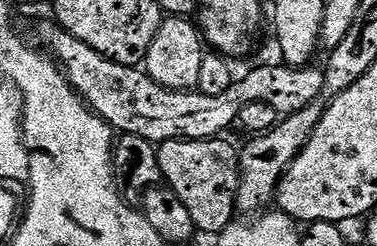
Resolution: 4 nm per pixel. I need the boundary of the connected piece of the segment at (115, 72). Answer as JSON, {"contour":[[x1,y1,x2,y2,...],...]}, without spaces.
{"contour":[[49,23,39,31,38,37,57,61,79,97,103,117,111,129,119,134,140,135,140,139,154,142,157,137,166,141,212,141,223,136,231,124,237,122,240,111,248,103,268,103,276,107,279,115,304,111,322,95,324,72,321,68,297,65,258,65,239,76,220,95,204,95,194,89,169,89,156,83,146,74,145,68,121,65,104,55,92,51,88,43,80,43,76,35]]}

